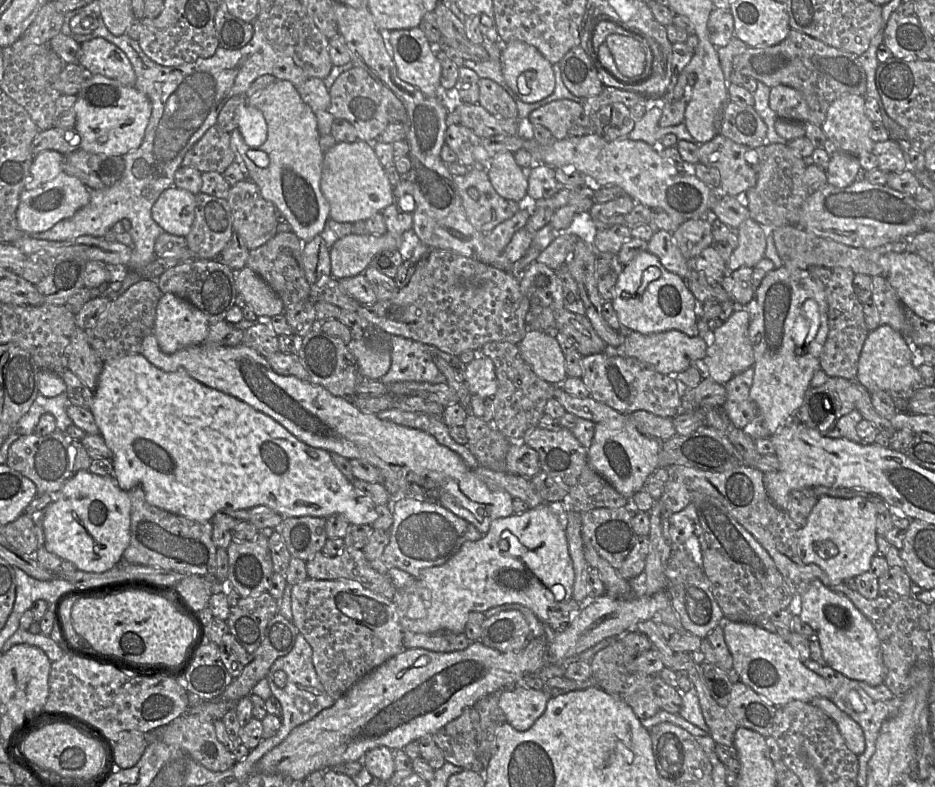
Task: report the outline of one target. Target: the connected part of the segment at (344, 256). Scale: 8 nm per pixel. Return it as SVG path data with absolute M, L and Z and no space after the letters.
M386 233L381 236L350 234L330 247L331 275L336 279L363 274L375 255L383 250L399 250L407 237Z

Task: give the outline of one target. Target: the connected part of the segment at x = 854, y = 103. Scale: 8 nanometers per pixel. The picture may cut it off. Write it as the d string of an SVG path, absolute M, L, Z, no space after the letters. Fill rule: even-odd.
M844 95L831 103L821 129L841 152L860 156L873 152L874 141L869 136L872 121L865 112L865 97Z

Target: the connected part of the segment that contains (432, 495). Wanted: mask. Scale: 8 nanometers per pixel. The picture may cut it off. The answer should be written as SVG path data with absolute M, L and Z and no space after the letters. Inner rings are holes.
M151 333L143 339L140 354L164 372L184 370L205 386L270 416L313 448L369 462L382 473L390 497L399 490L405 498L438 503L473 524L482 535L488 533L495 519L514 514L513 497L508 492L490 490L456 452L439 444L432 435L363 413L349 398L335 396L321 385L280 375L251 347L203 343L166 354Z

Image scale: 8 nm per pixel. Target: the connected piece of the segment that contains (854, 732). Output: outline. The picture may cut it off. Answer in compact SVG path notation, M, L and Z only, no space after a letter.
M818 697L810 703L823 710L836 723L847 747L852 753L858 756L864 752L864 733L858 723L827 698Z

